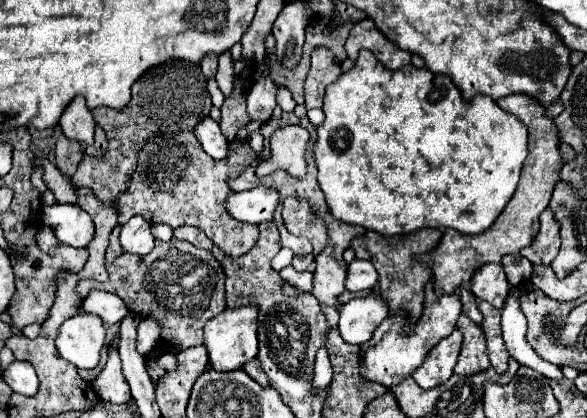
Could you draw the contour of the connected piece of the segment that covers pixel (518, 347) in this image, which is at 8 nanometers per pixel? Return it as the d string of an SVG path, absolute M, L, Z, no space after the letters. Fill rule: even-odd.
M511 288L509 300L505 302L505 308L501 310L501 328L503 328L503 340L505 346L509 350L509 354L523 366L529 366L537 372L541 372L543 376L551 378L551 380L563 380L563 372L559 366L553 366L545 360L541 360L535 350L529 346L529 342L525 340L525 332L527 332L527 318L519 308L519 300L517 300L519 292L517 288Z

